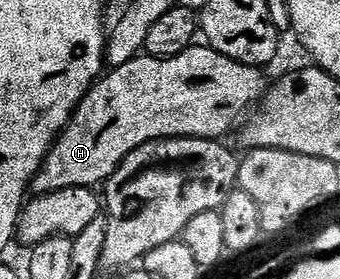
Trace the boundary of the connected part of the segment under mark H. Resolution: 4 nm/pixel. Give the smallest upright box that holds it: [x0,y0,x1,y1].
[33,44,264,194]

